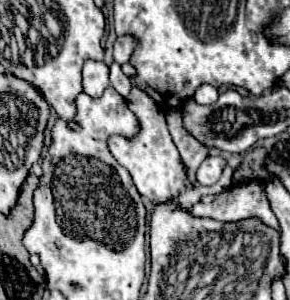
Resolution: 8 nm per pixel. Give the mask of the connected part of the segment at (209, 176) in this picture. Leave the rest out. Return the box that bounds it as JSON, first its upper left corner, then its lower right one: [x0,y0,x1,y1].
[196,156,226,186]

